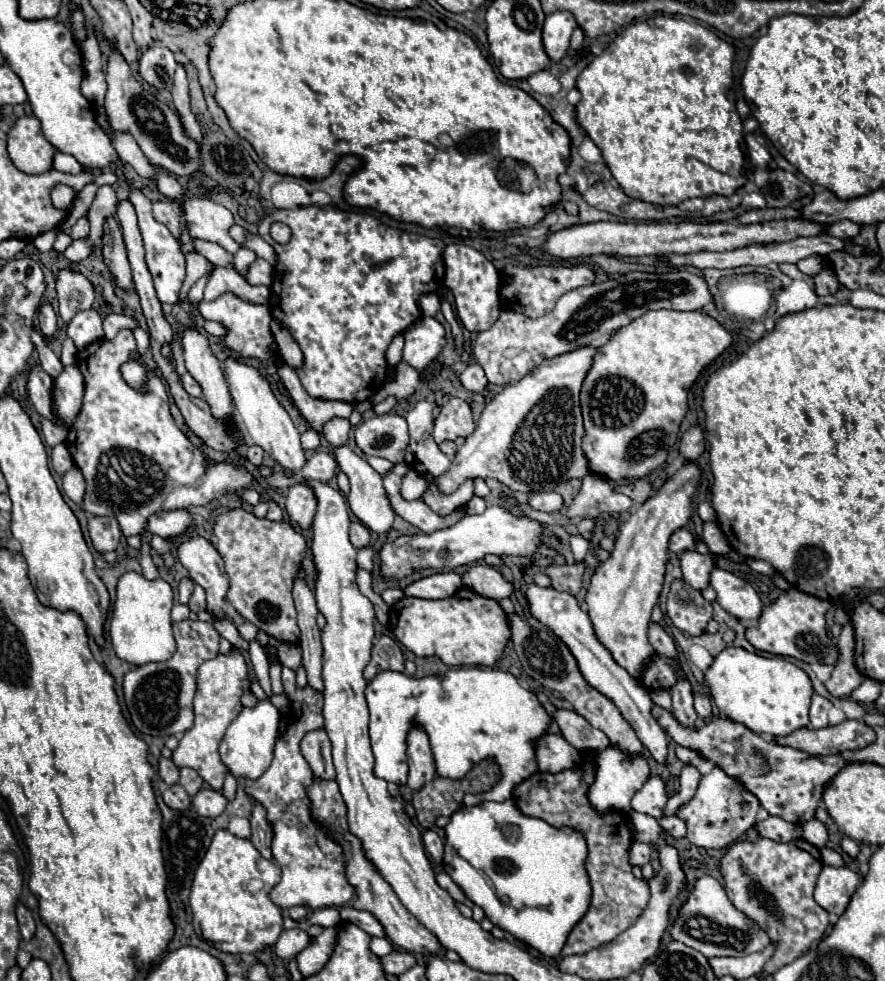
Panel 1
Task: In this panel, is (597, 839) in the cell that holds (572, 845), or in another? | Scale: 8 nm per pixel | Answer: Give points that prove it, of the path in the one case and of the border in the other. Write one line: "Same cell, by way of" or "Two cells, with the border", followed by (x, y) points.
Two cells, with the border (563, 828), (577, 831), (577, 834), (581, 834), (585, 839), (588, 850), (585, 863)

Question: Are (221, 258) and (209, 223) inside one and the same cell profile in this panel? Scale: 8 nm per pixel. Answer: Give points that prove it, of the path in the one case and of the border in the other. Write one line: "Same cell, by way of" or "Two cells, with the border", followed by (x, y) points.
Two cells, with the border (192, 239), (205, 239), (206, 241), (218, 243), (218, 245), (221, 245), (224, 249), (226, 249), (226, 251), (228, 251), (228, 253), (234, 254)

